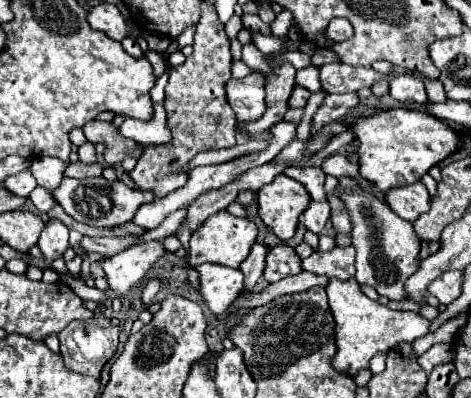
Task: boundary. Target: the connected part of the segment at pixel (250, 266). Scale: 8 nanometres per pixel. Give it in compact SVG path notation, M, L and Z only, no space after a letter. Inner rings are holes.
M254 243L250 255L242 261L240 271L244 273L244 293L250 293L256 285L256 281L260 279L262 271L264 271L264 257L266 257L266 249L260 243Z

